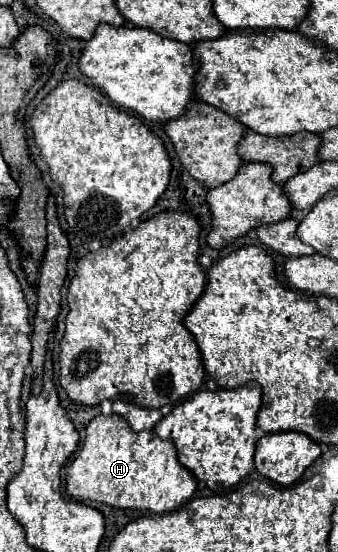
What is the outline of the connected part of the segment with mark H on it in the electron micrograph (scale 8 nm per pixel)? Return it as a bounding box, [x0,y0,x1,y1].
[67,416,197,514]

